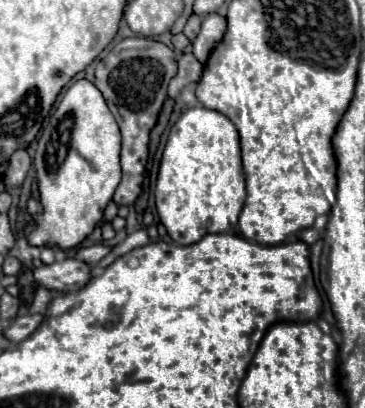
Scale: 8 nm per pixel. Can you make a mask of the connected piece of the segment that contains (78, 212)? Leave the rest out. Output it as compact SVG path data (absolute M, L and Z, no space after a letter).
M78 79L70 85L42 129L34 165L42 213L34 217L38 227L30 235L30 243L38 247L50 243L60 249L76 247L100 223L102 211L112 201L122 177L120 129L92 81Z

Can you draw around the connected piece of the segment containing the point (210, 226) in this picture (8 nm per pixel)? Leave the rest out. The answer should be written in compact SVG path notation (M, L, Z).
M186 109L170 129L156 181L156 209L168 235L178 245L192 245L208 233L228 233L238 223L244 199L240 139L234 123L214 109Z

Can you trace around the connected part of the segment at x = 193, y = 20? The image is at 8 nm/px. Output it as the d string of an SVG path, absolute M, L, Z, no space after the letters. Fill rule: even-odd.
M190 15L188 23L186 23L186 27L184 27L184 35L186 35L190 41L196 39L196 35L198 35L198 31L200 31L200 23L202 23L202 19L200 19L198 15Z

